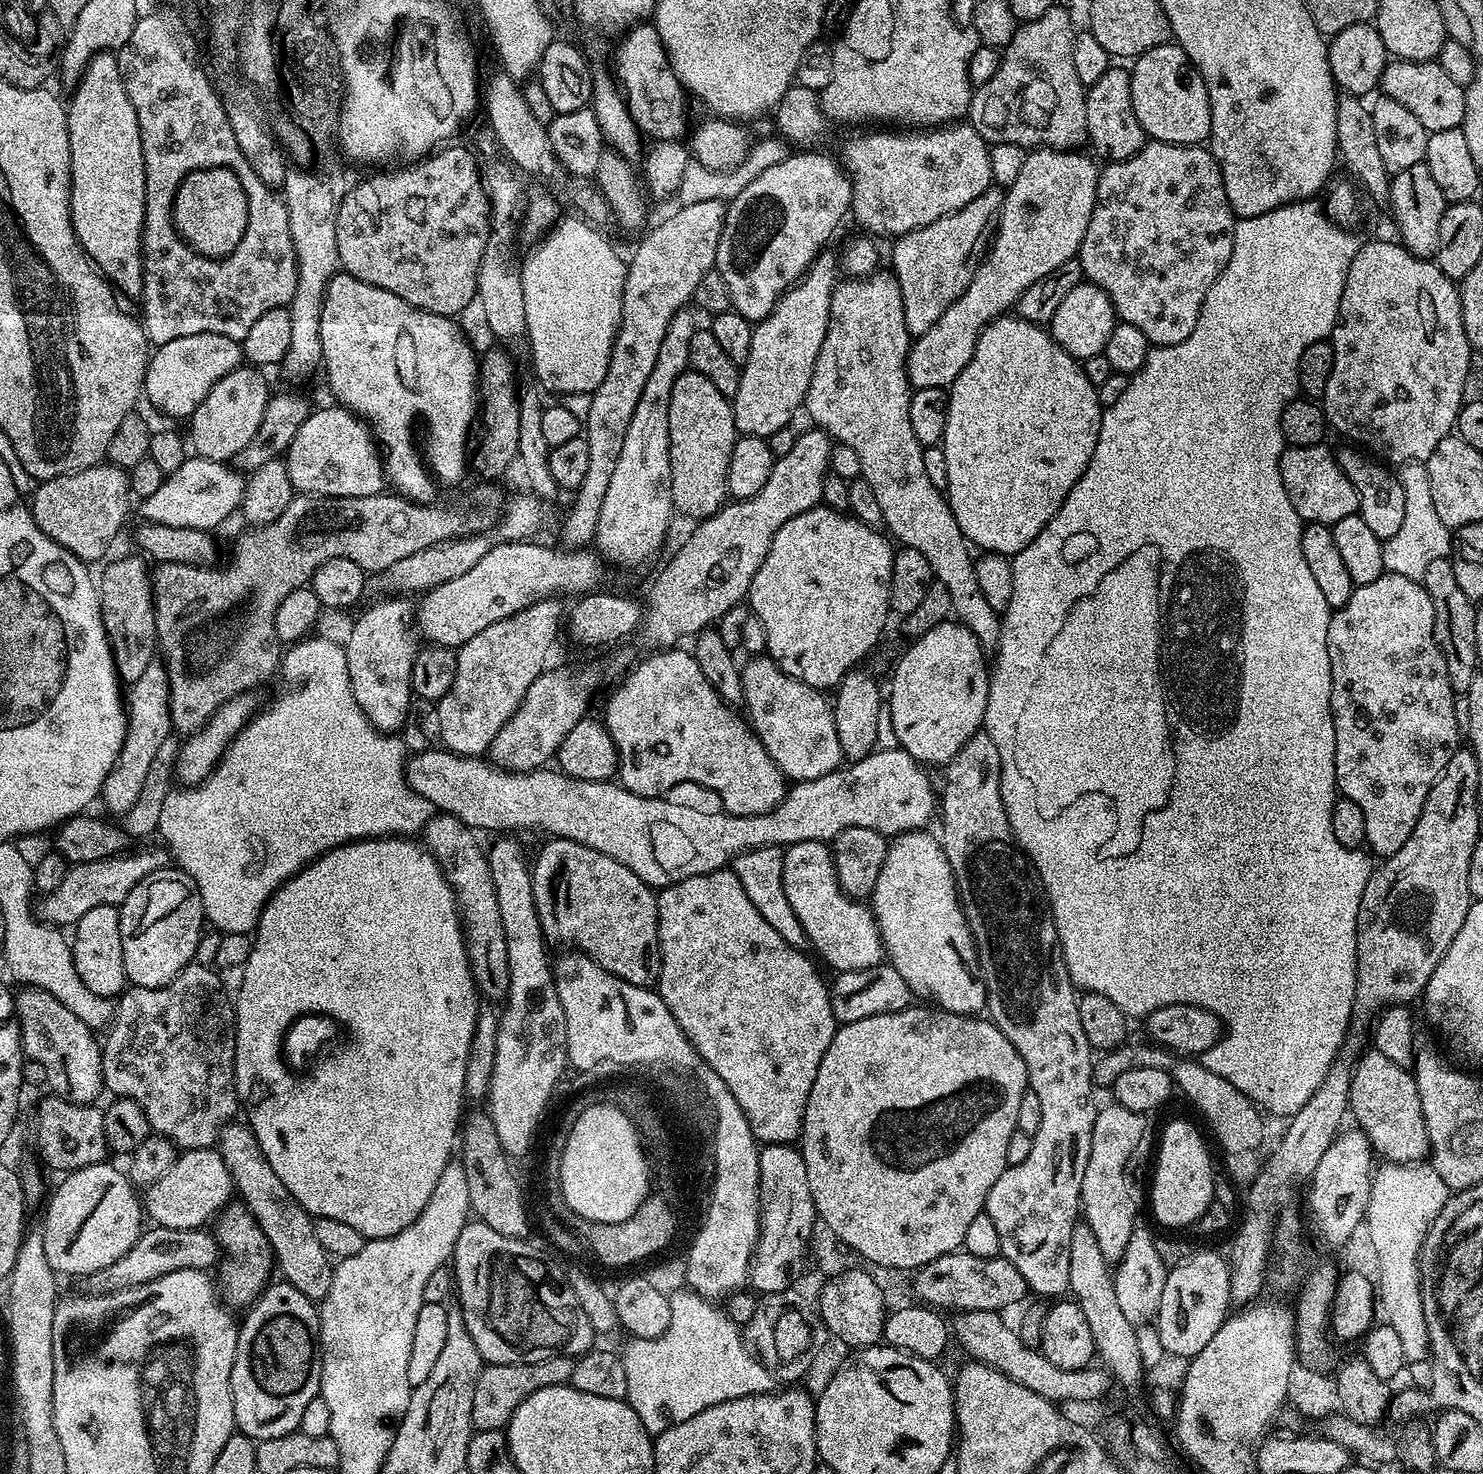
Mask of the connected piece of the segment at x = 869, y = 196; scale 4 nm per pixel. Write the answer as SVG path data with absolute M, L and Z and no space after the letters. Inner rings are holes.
M953 122L943 126L932 126L927 130L884 130L869 136L856 136L844 148L843 167L852 182L851 215L861 224L865 233L873 237L892 236L899 238L907 232L930 226L954 210L962 210L966 202L974 202L993 187L990 168L990 145L967 122Z

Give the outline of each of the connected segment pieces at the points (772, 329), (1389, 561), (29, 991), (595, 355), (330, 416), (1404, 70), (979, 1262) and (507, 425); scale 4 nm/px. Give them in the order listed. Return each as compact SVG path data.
M822 251L808 271L784 293L771 314L753 327L750 354L740 368L738 390L730 400L740 436L766 438L774 434L774 430L789 427L796 411L801 411L826 338L830 298L838 283L836 270L838 272L837 253Z
M1405 464L1398 477L1405 495L1406 512L1398 534L1383 541L1382 562L1386 572L1402 574L1402 578L1423 581L1426 569L1433 562L1451 557L1453 533L1434 511L1434 498L1430 494L1430 474L1424 464Z
M27 986L21 987L19 991L14 996L16 1001L15 1017L20 1022L20 1044L24 1047L25 1057L38 1062L46 1069L47 1087L55 1095L65 1099L66 1102L95 1105L99 1101L100 1092L105 1091L102 1058L100 1057L102 1044L97 1033L88 1028L86 1022L82 1022L82 1018L78 1018L78 1014L66 1010L66 1006L62 1006L62 1002L58 1002L58 998L37 988Z
M573 216L566 220L561 219L554 224L552 228L545 233L545 236L539 241L536 251L529 256L528 260L520 266L520 281L523 288L523 302L526 305L525 328L526 338L530 340L530 350L532 352L532 364L537 376L540 378L539 385L547 391L560 392L559 395L572 395L574 393L593 392L602 379L606 376L606 370L609 368L610 354L613 350L614 338L617 336L617 330L620 328L622 312L622 294L625 290L625 274L627 272L627 263L624 258L620 258L615 248L608 242L607 238L602 236L597 227L594 227L586 220Z
M331 406L309 411L306 422L298 426L298 434L294 434L294 442L290 442L286 453L286 463L290 482L297 493L306 496L341 496L342 498L366 498L378 496L385 491L384 468L380 465L382 452L374 439L373 433L368 433L369 426L359 415L343 406Z
M1393 59L1384 68L1379 91L1396 102L1402 102L1402 106L1406 106L1406 110L1410 110L1410 114L1414 114L1430 134L1459 128L1466 114L1464 88L1442 70L1439 62Z
M957 1250L938 1258L933 1264L923 1264L915 1269L912 1292L917 1301L937 1310L956 1308L957 1313L986 1310L1003 1313L1012 1308L1023 1296L1029 1295L1028 1284L1018 1270L1003 1256L978 1258L974 1254Z
M492 348L483 353L479 361L480 378L478 381L478 434L476 457L471 457L470 468L480 475L484 482L492 482L518 460L518 402L520 388L516 384L516 364L508 352Z

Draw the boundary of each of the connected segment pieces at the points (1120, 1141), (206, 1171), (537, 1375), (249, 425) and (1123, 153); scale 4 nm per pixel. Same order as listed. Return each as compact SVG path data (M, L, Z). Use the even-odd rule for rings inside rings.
M1115 1102L1101 1107L1096 1113L1094 1122L1094 1138L1090 1142L1090 1162L1086 1162L1086 1174L1082 1174L1082 1194L1080 1195L1080 1207L1082 1209L1082 1220L1094 1230L1094 1238L1098 1240L1098 1247L1102 1254L1110 1262L1118 1262L1126 1250L1126 1242L1130 1242L1130 1234L1138 1227L1136 1220L1136 1200L1132 1197L1131 1182L1132 1168L1128 1163L1136 1152L1140 1140L1148 1136L1148 1124L1145 1113L1126 1110L1126 1106Z
M189 1148L177 1155L174 1166L158 1178L158 1182L147 1185L142 1192L142 1208L152 1219L153 1225L169 1228L170 1230L190 1230L191 1228L204 1228L208 1223L215 1221L216 1217L228 1207L234 1196L234 1185L230 1170L226 1168L226 1162L222 1162L219 1151L211 1148Z
M554 1354L548 1360L537 1364L488 1364L481 1370L478 1382L474 1386L473 1425L480 1430L503 1429L514 1414L514 1410L518 1410L521 1402L530 1394L534 1394L534 1390L569 1383L573 1363L571 1356Z
M241 366L235 368L194 410L190 418L192 424L192 440L190 436L190 448L193 453L207 460L232 462L239 457L246 446L258 434L258 426L262 426L262 418L266 414L268 397L268 380L259 367Z
M1109 66L1106 74L1098 82L1086 88L1086 126L1088 127L1087 143L1092 143L1091 151L1101 161L1125 160L1146 143L1146 137L1132 105L1132 77L1129 69Z

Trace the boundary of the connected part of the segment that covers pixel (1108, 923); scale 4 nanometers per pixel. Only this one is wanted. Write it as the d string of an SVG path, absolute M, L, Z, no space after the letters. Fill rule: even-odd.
M1309 198L1294 204L1284 204L1281 208L1275 208L1266 214L1237 219L1234 230L1234 250L1230 250L1230 262L1226 262L1214 286L1206 290L1206 298L1202 302L1202 310L1198 314L1198 322L1190 338L1174 346L1153 347L1144 365L1132 373L1126 390L1122 390L1122 398L1118 398L1114 406L1103 409L1098 442L1094 446L1094 454L1090 462L1084 467L1082 478L1070 490L1070 494L1066 494L1058 514L1054 514L1054 518L1046 522L1038 538L1034 538L1030 546L1026 546L1021 552L1011 557L1014 594L1010 594L1010 606L1006 606L1006 610L1000 616L1000 637L994 649L996 661L993 659L990 664L988 705L983 723L990 738L994 738L994 746L998 746L1002 802L1009 822L1016 826L1012 830L1012 839L1019 844L1024 855L1031 860L1033 868L1040 875L1044 894L1048 897L1052 910L1052 921L1058 930L1064 965L1073 984L1084 992L1106 994L1106 998L1110 998L1110 1002L1114 1002L1114 1006L1121 1008L1125 1016L1129 1018L1135 1018L1135 1016L1147 1018L1154 1010L1171 1004L1196 1004L1199 1008L1210 1010L1215 1016L1219 1016L1224 1033L1210 1050L1200 1054L1202 1065L1222 1079L1228 1080L1234 1088L1240 1090L1261 1109L1269 1108L1274 1115L1284 1116L1283 1118L1298 1114L1298 1110L1302 1110L1302 1106L1310 1102L1318 1086L1322 1086L1322 1078L1326 1078L1332 1065L1337 1063L1344 1047L1344 1041L1349 1035L1348 1023L1354 1020L1356 1006L1358 906L1362 898L1362 890L1366 890L1366 882L1374 867L1373 861L1368 861L1367 851L1342 846L1342 842L1334 838L1334 830L1330 823L1332 811L1338 799L1336 767L1334 766L1336 739L1330 706L1332 675L1328 653L1328 623L1332 612L1322 594L1322 589L1316 585L1314 577L1306 567L1306 558L1302 554L1302 530L1305 521L1301 520L1298 510L1290 506L1290 497L1286 495L1286 486L1282 486L1282 474L1280 473L1280 456L1286 447L1280 425L1282 410L1286 410L1286 406L1290 401L1297 399L1300 392L1298 362L1302 358L1302 350L1306 350L1306 346L1314 342L1328 340L1331 337L1342 302L1342 290L1346 286L1346 274L1350 274L1350 262L1354 262L1354 254L1361 245L1361 241L1356 240L1352 230L1337 224L1321 205L1319 208L1315 204L1316 202L1315 199ZM1102 690L1108 690L1108 702L1114 702L1114 724L1118 732L1156 732L1156 756L1088 756L1088 694L1102 692ZM1128 700L1136 700L1136 708L1128 708ZM1144 820L1152 820L1152 840L1144 840Z

